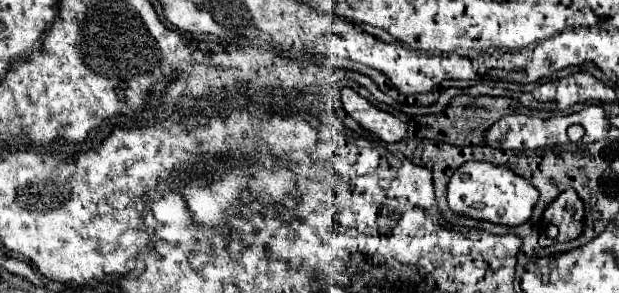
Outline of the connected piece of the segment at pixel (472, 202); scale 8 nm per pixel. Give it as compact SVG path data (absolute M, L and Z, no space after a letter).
M470 160L452 174L448 184L448 204L454 212L504 226L520 226L528 222L538 198L540 192L528 180L514 174L508 166L496 166L492 162Z

